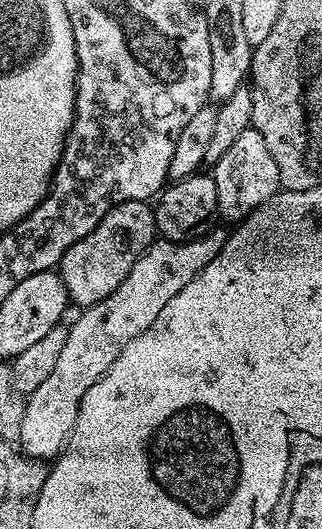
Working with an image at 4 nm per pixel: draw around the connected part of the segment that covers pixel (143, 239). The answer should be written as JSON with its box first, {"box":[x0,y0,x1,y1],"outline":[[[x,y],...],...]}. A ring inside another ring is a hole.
{"box":[59,201,158,307],"outline":[[[124,201],[113,205],[111,211],[107,211],[107,215],[103,215],[103,219],[95,227],[95,231],[83,235],[83,239],[79,239],[79,243],[71,243],[71,247],[67,247],[59,266],[59,272],[63,279],[63,287],[74,306],[77,304],[77,307],[88,307],[107,299],[107,295],[111,295],[111,291],[115,291],[115,287],[119,287],[119,283],[123,283],[123,279],[127,279],[131,267],[135,267],[135,263],[158,236],[153,210],[154,206],[149,201]]]}

